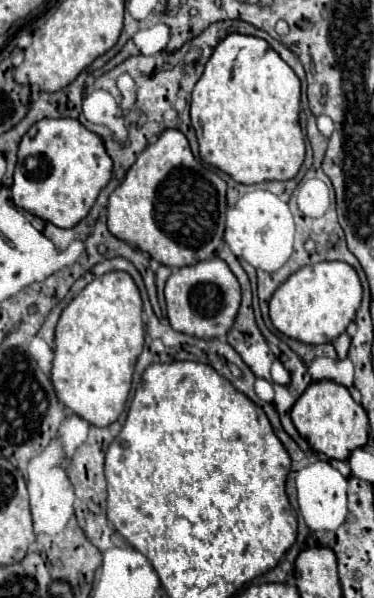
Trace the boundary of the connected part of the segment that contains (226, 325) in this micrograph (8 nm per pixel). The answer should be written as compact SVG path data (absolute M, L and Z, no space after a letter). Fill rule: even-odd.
M210 258L194 266L174 270L166 280L164 296L168 320L174 330L196 338L212 340L218 336L226 336L232 328L240 308L242 290L238 278L232 274L228 264L222 258Z

